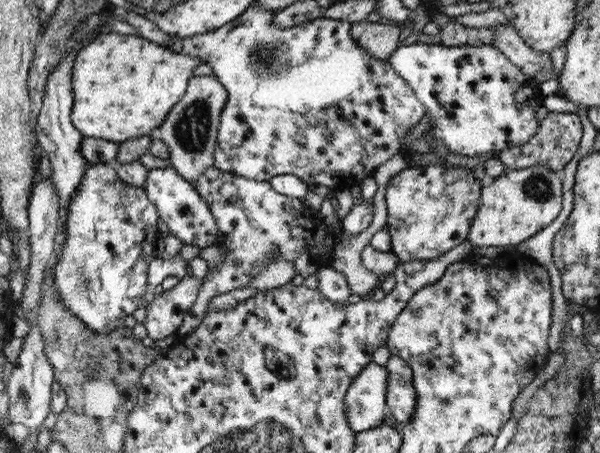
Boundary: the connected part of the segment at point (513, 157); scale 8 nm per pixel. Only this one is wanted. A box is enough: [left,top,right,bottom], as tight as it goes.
[498,113,582,171]

